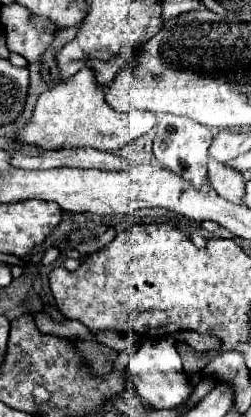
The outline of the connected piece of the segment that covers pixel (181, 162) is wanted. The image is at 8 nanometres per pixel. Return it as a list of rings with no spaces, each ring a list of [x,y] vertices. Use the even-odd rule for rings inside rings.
[[[163,115],[163,119],[157,125],[157,135],[153,141],[153,155],[165,169],[179,173],[185,181],[191,181],[195,185],[195,189],[199,189],[199,185],[203,185],[203,181],[207,181],[209,145],[211,145],[211,131],[205,125],[199,125],[191,119],[187,119],[187,129],[183,129],[183,117]]]

